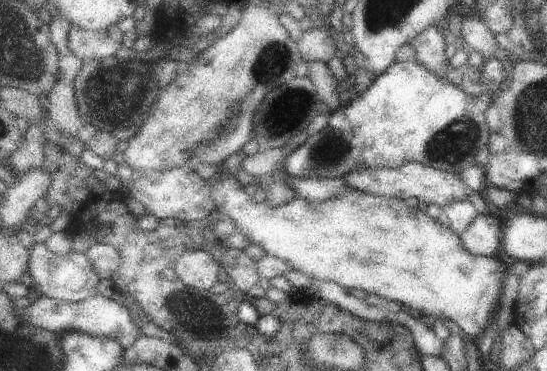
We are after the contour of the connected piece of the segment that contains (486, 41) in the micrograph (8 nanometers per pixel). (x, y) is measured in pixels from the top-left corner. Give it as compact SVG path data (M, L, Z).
M468 16L462 21L462 36L469 48L480 52L485 60L494 58L498 45L504 42L504 39L487 29L483 21Z

